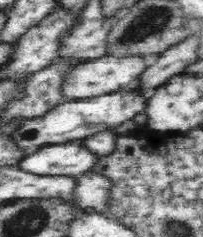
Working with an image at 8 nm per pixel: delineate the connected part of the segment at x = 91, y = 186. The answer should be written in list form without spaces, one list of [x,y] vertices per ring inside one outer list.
[[[89,170],[74,177],[74,187],[69,201],[82,210],[107,214],[110,182],[100,174]]]

